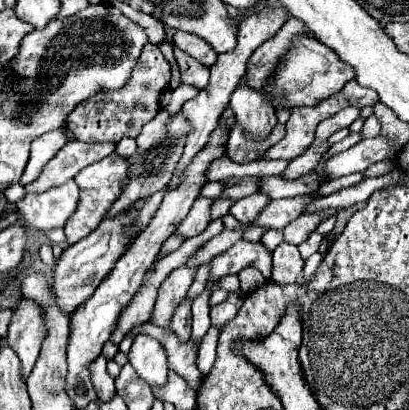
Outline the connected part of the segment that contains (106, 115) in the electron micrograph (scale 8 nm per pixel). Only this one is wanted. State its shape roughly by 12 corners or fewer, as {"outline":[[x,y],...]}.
{"outline":[[143,47],[125,87],[67,115],[79,141],[137,137],[161,109],[171,67]]}

